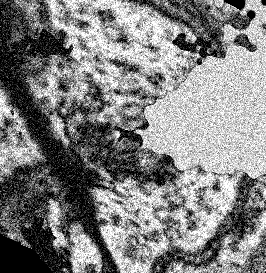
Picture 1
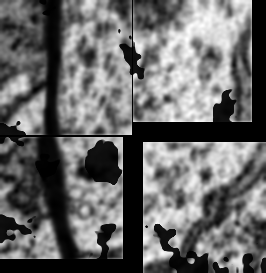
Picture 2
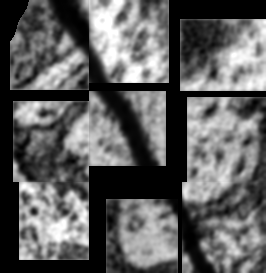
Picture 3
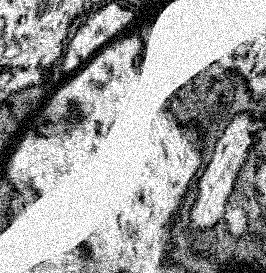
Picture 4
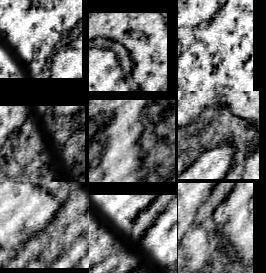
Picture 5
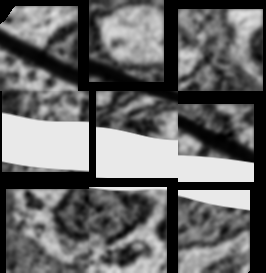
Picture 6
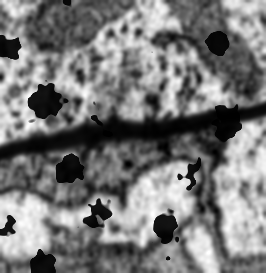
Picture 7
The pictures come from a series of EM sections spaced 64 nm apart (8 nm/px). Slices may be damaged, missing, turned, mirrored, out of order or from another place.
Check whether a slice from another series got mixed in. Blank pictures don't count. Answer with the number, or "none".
none

